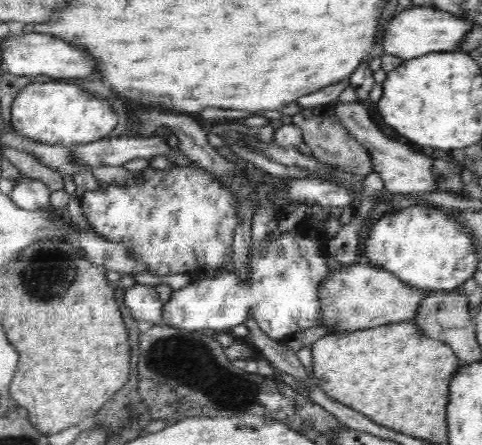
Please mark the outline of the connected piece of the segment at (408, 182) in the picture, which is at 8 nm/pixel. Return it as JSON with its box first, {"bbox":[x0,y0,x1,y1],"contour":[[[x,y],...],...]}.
{"bbox":[330,102,441,195],"contour":[[[334,102],[330,104],[331,113],[338,119],[350,136],[354,136],[359,144],[369,152],[370,159],[374,165],[374,172],[379,173],[384,180],[384,192],[393,195],[425,194],[441,191],[437,184],[433,171],[434,160],[428,158],[423,152],[414,152],[407,144],[400,144],[385,136],[381,129],[373,123],[371,113],[365,107],[365,103],[355,102]]]}

